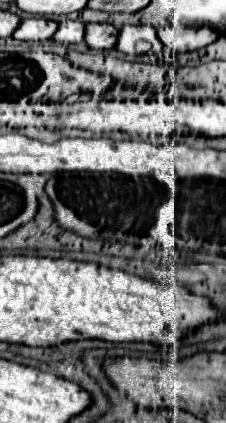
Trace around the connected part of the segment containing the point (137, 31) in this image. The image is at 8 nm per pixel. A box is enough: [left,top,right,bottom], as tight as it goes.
[115,25,163,53]

